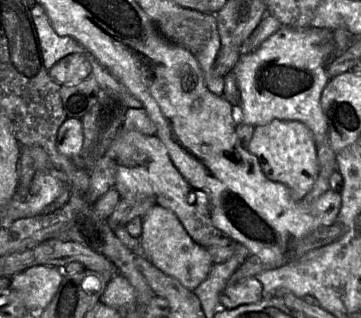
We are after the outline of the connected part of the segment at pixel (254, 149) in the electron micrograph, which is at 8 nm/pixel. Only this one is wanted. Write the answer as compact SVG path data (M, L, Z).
M274 119L268 124L254 127L247 150L257 157L265 176L287 186L294 200L302 200L319 176L320 166L314 136L299 121Z

